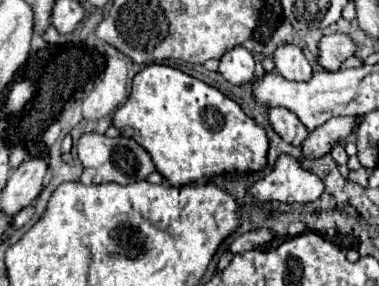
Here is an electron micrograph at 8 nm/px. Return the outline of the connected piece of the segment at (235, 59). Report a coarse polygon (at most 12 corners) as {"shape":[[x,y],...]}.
{"shape":[[236,46],[220,58],[218,72],[234,86],[254,80],[250,50]]}

